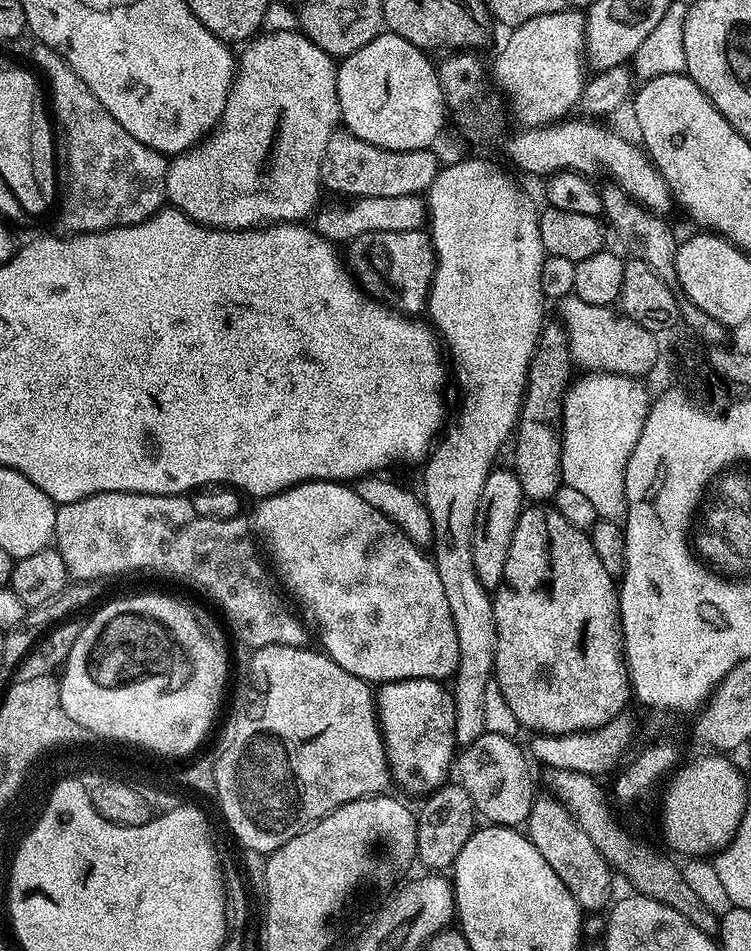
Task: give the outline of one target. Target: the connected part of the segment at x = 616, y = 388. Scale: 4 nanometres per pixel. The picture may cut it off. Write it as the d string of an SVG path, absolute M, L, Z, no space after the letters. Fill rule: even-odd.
M584 374L584 377L577 379L575 383L568 389L567 396L564 397L564 418L562 421L562 474L560 475L562 484L566 487L573 487L583 493L594 509L597 511L599 519L615 520L617 522L623 521L628 515L628 498L626 496L626 482L624 481L624 471L628 465L630 454L634 450L634 446L638 442L638 438L642 434L642 426L644 419L648 416L648 409L650 407L650 395L643 388L639 379L631 376L613 376L611 374Z

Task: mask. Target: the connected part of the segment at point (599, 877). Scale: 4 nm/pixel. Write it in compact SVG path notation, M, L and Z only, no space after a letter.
M551 794L537 795L532 802L532 809L528 815L526 835L530 843L538 846L538 854L546 858L550 870L562 878L566 890L574 894L581 909L607 909L614 900L612 894L612 878L614 871L607 864L606 858L598 852L597 847L590 842L589 835L582 830L576 818L568 812L566 806L556 800Z

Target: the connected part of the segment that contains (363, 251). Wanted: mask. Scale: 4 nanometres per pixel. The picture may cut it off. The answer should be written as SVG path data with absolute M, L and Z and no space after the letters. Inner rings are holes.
M378 230L358 234L358 238L347 245L346 251L347 267L365 292L405 314L425 311L428 291L436 273L436 247L427 231Z

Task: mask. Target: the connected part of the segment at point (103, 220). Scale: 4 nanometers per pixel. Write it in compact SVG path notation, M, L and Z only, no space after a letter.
M42 43L35 45L32 60L44 71L48 79L48 88L52 91L52 112L60 123L60 132L64 135L62 160L68 163L68 189L63 189L60 204L60 224L65 233L101 232L111 228L121 228L142 222L159 212L166 204L166 174L168 160L165 153L155 152L150 146L138 142L134 134L122 130L122 125L114 122L110 110L90 94L90 86L70 70L68 63L52 48Z

